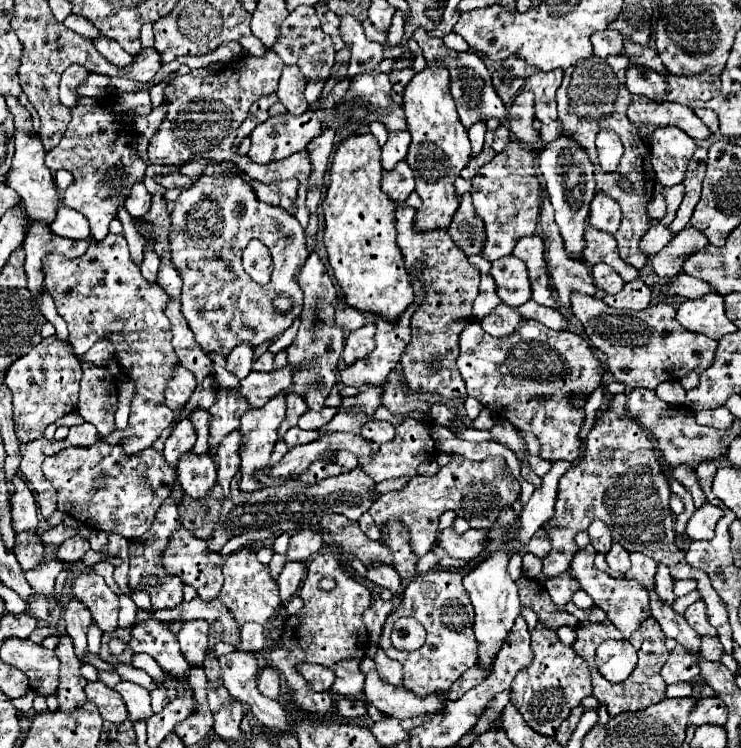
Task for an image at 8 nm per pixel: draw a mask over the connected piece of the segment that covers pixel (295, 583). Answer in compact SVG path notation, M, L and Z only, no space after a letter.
M288 562L288 564L284 566L284 572L280 574L280 580L278 580L280 600L282 600L282 602L288 602L288 600L296 594L298 586L300 586L300 582L302 582L304 570L306 570L306 566L304 566L302 562Z

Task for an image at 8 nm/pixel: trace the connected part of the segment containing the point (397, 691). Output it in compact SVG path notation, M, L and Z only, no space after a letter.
M364 658L360 662L360 670L366 676L364 694L368 702L372 702L384 716L392 718L412 718L412 716L424 716L428 712L438 712L446 702L446 694L436 696L416 696L403 686L392 686L384 680L374 682L374 660Z

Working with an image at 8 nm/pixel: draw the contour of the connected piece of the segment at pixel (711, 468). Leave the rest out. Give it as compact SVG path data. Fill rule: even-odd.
M702 462L700 466L696 466L696 476L698 476L698 482L700 482L700 486L702 486L708 502L710 504L716 504L716 506L722 506L722 502L712 492L714 474L716 474L716 464L714 462Z

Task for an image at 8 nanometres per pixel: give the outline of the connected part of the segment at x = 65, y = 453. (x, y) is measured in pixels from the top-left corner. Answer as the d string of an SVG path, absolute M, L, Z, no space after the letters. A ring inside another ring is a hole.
M98 440L92 448L66 448L46 458L42 470L58 492L60 512L66 512L90 530L114 532L126 538L140 538L150 528L160 504L176 482L176 472L162 452L148 448L136 456L124 456L120 444L110 446L104 440Z

